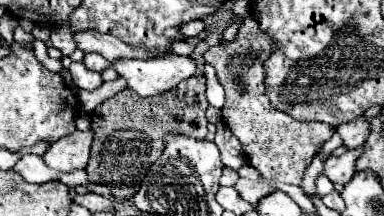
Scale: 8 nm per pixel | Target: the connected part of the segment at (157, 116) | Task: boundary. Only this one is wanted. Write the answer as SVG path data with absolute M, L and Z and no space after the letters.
M193 76L181 86L169 90L169 94L141 98L133 90L125 88L113 98L105 100L91 114L91 158L85 168L87 180L93 184L103 184L117 194L129 194L133 198L141 186L141 180L149 172L149 166L163 152L163 136L169 130L179 130L179 134L187 134L193 138L205 138L207 134L207 110L209 102L205 98L205 76Z

